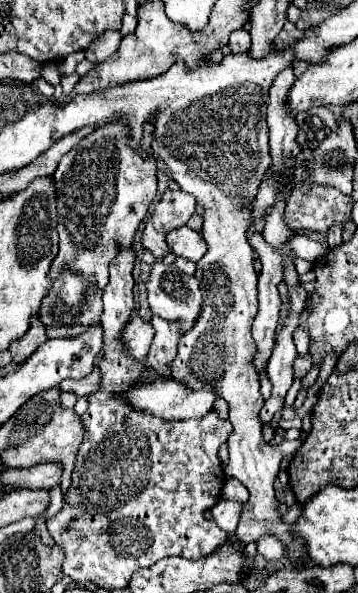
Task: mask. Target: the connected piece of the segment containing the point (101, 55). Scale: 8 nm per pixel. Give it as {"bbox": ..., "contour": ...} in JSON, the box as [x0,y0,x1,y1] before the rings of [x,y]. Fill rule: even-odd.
{"bbox":[86,31,122,63],"contour":[[[106,31],[102,37],[98,37],[96,45],[86,51],[86,59],[92,63],[102,63],[106,57],[110,57],[118,49],[120,41],[122,37],[118,31]]]}

